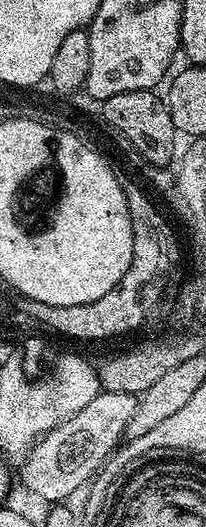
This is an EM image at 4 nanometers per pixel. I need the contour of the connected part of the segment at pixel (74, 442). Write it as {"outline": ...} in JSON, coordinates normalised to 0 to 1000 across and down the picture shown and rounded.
{"outline":[[[485,744],[393,782],[316,797],[194,831],[107,871],[107,920],[180,934],[248,956],[320,954],[345,934],[437,917],[500,882],[602,837],[617,806],[646,797],[665,769],[650,748]]]}

